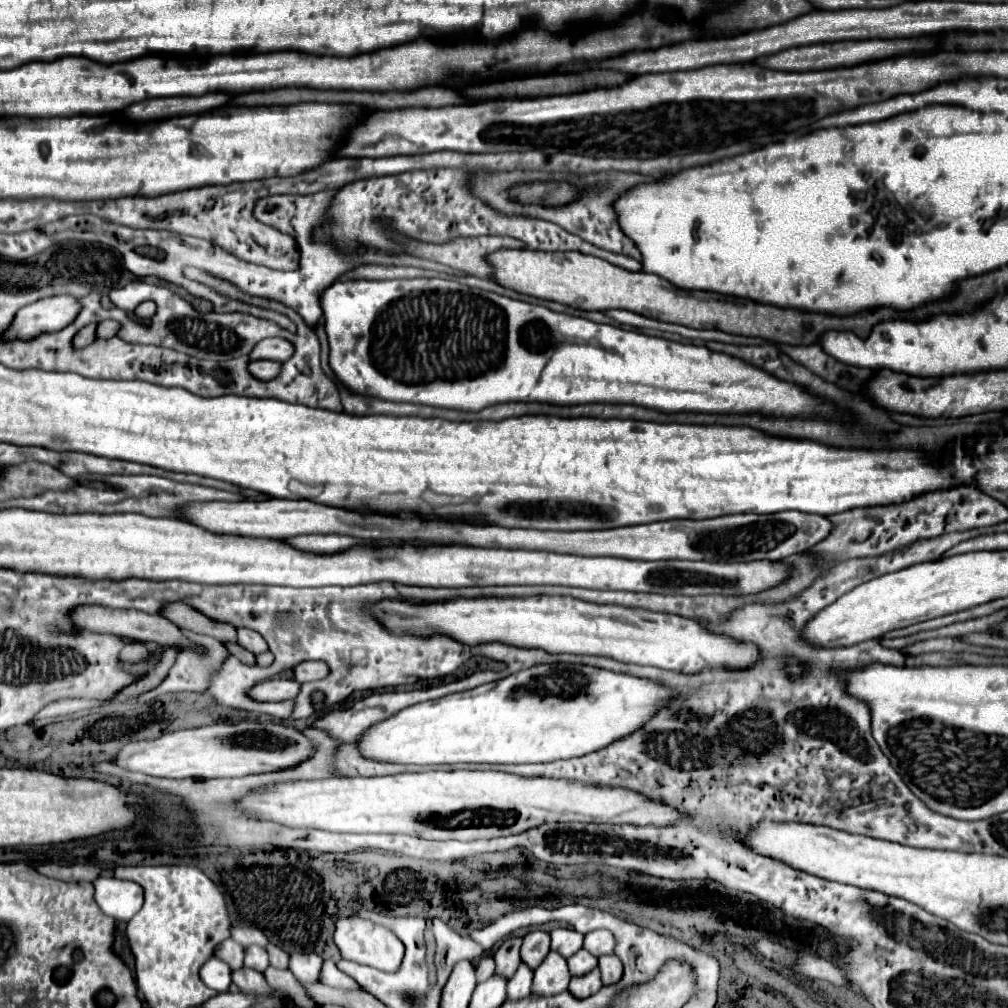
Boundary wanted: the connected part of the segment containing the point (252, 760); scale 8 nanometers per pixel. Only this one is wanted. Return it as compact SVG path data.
M273 722L209 724L167 732L153 740L125 744L111 760L123 770L157 778L233 778L295 766L313 754L311 742L295 728Z

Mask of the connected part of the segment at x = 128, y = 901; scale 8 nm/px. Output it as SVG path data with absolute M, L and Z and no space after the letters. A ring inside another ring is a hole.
M97 878L95 886L95 902L107 916L115 920L129 922L143 904L143 888L135 882L125 882L117 878Z

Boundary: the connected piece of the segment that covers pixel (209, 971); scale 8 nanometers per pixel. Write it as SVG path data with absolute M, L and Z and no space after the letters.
M211 958L203 964L203 982L215 992L227 992L231 986L231 968L225 962Z

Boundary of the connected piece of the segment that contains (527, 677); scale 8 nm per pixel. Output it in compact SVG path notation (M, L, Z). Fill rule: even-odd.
M541 664L529 670L521 670L505 680L409 706L389 716L389 720L381 720L369 726L357 742L357 750L365 760L389 764L555 762L561 758L585 756L589 752L605 748L617 738L635 732L659 710L665 700L669 700L669 688L663 688L661 684L655 684L651 680L615 674L591 666Z

